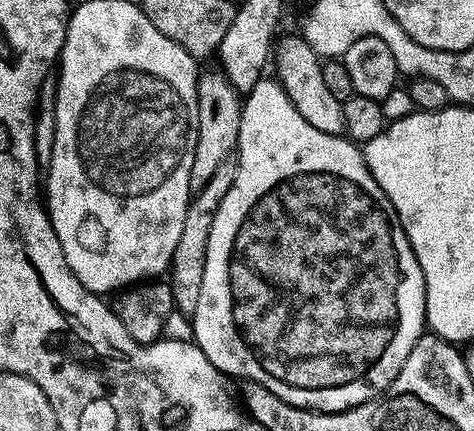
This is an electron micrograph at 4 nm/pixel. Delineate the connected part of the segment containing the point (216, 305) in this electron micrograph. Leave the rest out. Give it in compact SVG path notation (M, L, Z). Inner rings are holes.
M266 76L256 84L256 88L252 88L249 94L245 95L242 103L236 157L236 184L232 184L228 196L224 196L212 220L212 232L208 232L204 284L200 284L200 301L197 302L196 312L192 317L193 341L204 352L204 356L212 360L212 364L216 364L216 368L231 379L264 384L264 388L280 396L280 400L293 406L303 406L306 410L350 410L379 397L382 391L396 380L416 340L422 337L427 329L426 285L420 272L420 264L412 252L412 244L406 238L404 228L398 219L396 208L392 208L388 196L380 188L380 184L376 184L372 172L366 167L365 153L345 136L312 128L312 124L308 124L308 120L304 120L304 116L296 112L281 82Z

